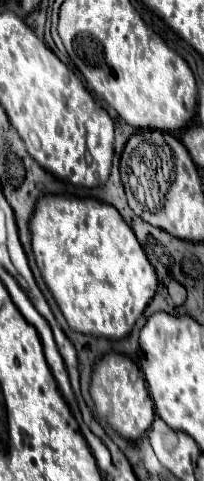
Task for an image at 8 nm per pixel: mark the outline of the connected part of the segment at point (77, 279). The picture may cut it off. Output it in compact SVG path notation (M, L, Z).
M45 195L31 219L35 263L73 331L123 339L157 291L157 275L115 207L97 199Z

